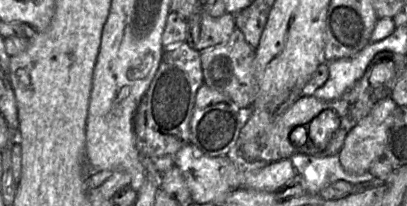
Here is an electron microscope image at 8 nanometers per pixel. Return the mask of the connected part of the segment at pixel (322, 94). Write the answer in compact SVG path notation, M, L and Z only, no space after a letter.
M357 54L331 62L327 62L329 77L322 87L309 88L306 94L318 99L332 101L340 98L348 89L364 75L372 64L372 56L357 56Z

